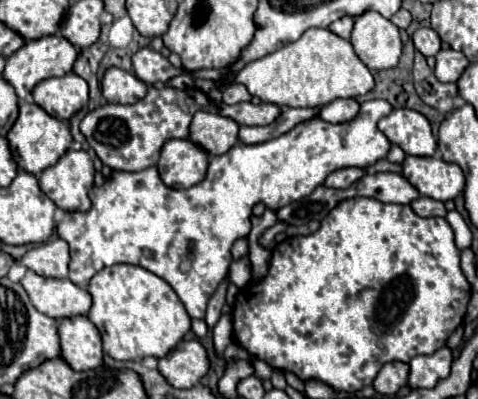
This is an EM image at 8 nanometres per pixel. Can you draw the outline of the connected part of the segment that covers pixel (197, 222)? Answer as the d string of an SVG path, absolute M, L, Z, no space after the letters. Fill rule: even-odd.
M372 99L372 101L364 101L360 105L358 115L346 123L332 125L318 117L312 117L308 121L298 123L294 129L290 129L288 133L276 139L270 139L258 145L236 143L228 153L210 159L206 179L194 185L192 189L188 189L188 193L168 189L162 183L156 167L148 167L136 173L114 171L112 179L106 179L102 187L92 187L90 211L66 213L62 223L56 227L58 235L70 245L68 279L76 283L78 287L88 287L90 279L104 267L112 267L116 263L140 265L170 283L170 287L176 291L176 295L184 303L190 319L204 319L206 303L214 295L218 285L224 281L226 271L232 263L232 255L230 255L232 243L250 233L252 207L258 201L262 201L270 209L284 207L286 203L292 203L310 195L314 187L322 185L324 179L336 169L344 169L344 167L366 169L368 165L374 165L378 159L384 159L392 143L376 127L376 123L382 117L386 117L390 111L392 111L392 105L388 101Z

